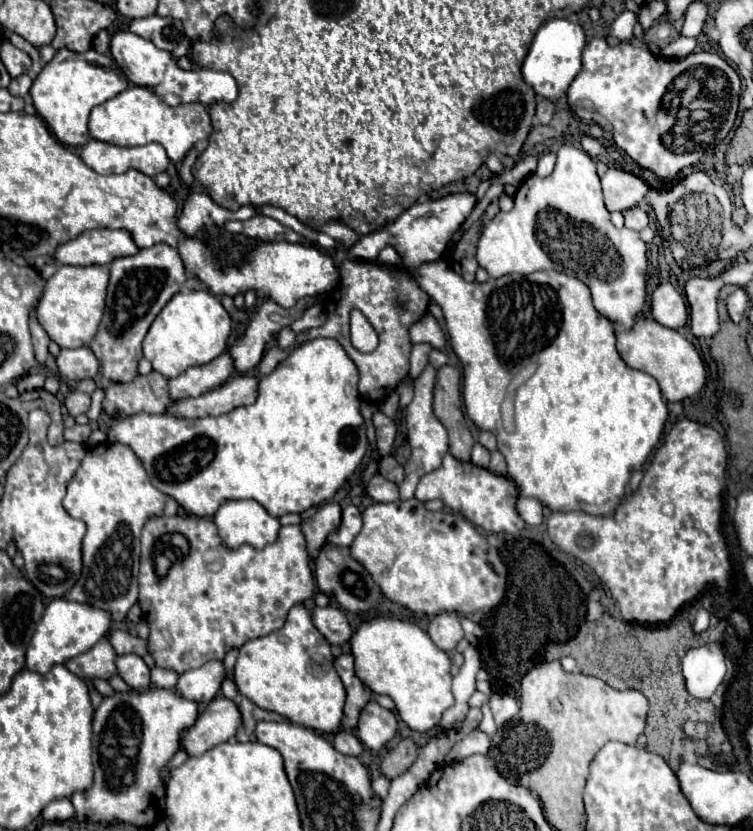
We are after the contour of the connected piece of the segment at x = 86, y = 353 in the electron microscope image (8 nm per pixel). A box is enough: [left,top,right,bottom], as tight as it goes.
[56,346,98,380]

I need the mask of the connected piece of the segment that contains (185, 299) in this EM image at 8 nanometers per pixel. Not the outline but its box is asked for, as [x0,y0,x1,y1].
[144,290,232,378]

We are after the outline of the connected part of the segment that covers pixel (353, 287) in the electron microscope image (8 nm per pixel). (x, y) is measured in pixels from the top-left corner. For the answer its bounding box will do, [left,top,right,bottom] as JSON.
[294,260,430,404]

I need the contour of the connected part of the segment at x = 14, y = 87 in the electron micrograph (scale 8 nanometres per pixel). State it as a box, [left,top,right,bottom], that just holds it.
[8,74,33,97]

